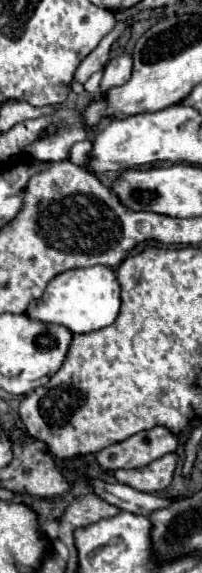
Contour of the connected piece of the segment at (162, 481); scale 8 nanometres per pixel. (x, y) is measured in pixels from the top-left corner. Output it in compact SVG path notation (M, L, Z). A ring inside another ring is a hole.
M166 454L144 468L134 470L116 470L114 476L120 484L128 484L134 490L142 492L162 492L170 486L174 470L178 464L178 454Z

